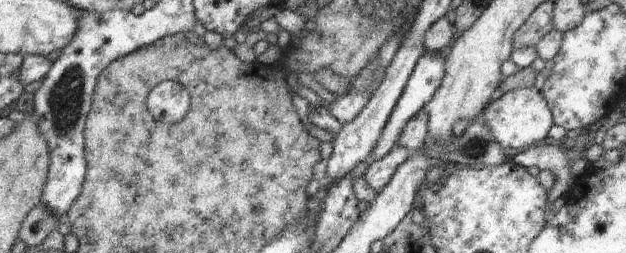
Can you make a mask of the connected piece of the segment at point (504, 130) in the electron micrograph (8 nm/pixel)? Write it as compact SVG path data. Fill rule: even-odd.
M535 87L514 89L490 100L480 112L480 118L490 129L496 142L504 150L517 153L548 139L548 131L554 125L553 114L541 91Z

